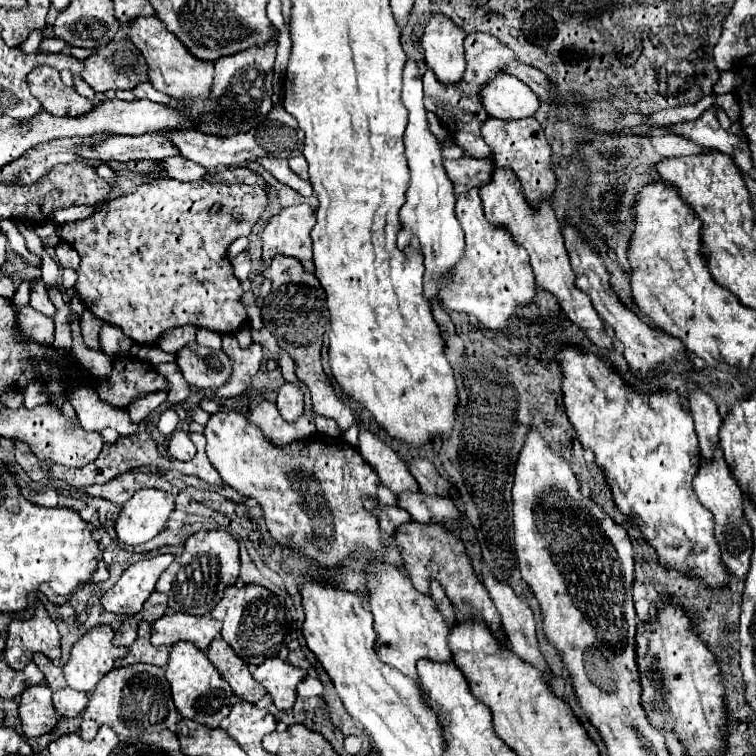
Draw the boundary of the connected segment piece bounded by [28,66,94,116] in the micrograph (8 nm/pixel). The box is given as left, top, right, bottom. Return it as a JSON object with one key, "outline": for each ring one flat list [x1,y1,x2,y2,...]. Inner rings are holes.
{"outline":[[48,66,36,68,32,74,28,74,28,84,32,94,42,102,42,108,50,114,58,114,58,116,86,114,86,110,94,106,74,88,64,86,64,82,58,76,58,70,54,68]]}

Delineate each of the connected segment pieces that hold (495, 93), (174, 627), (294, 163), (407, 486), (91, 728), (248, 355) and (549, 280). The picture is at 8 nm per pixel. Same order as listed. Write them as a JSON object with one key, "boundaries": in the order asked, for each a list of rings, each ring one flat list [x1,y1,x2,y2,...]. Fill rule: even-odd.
{"boundaries":[[[502,74,490,82,482,92,484,106,494,118,528,118,540,108,538,96,518,78]],[[182,612,166,614,152,624,152,644,174,646,180,640,186,640,206,652,220,630,222,624,212,616,190,616]],[[304,156,290,158,290,168,292,168,292,172,296,172,302,180,308,180,308,162,306,162]],[[360,428,360,438,358,438,356,450,374,468,380,482,386,488,390,488,394,494,402,494,404,490,410,490,410,492,420,490,418,482,414,482,414,476,410,474,406,462,402,458,398,458,398,454,392,452,372,432]],[[130,664,110,670,90,696,86,710,82,712,82,736,92,740,102,724,108,724,118,736,138,732,140,728,154,726,156,730,168,730,178,722,178,712,172,702,170,686,164,678,164,670,152,664]],[[222,336,222,350,230,354,234,360,234,374,226,382,226,386,216,390,218,398,236,398,240,396,252,382,252,378,258,374,258,366,262,360,262,346,252,344,248,350,240,348,236,336]],[[504,168,494,170,492,182,488,186,480,188,480,198,482,198,482,208,484,208,486,220,490,224,504,226,506,232,510,232,510,236,514,236,514,242,524,246,524,250,528,252,530,264,532,264,534,274,536,274,538,288,556,296,566,318,572,324,576,324,578,328,582,328,584,334,588,336,588,340,596,348,614,350,612,338,608,336,604,322,598,318,596,310,592,308,590,298,574,286,574,272,572,272,572,266,568,260,568,252,564,248,560,224,558,224,552,208,548,204,542,204,540,210,530,210,530,206,526,206,526,200,522,196,522,188,518,186,518,178,512,174,512,170,504,170]]]}

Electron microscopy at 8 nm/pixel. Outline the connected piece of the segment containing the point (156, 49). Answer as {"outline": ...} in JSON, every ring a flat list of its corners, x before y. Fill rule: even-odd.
{"outline":[[148,16,148,18,136,18,130,26,130,40,138,46,138,50,144,54,148,62,148,74,150,74,150,84,178,100,208,100,210,98,210,86,214,84,214,62,202,62,200,58,194,58,182,42,166,30,164,22,158,22,158,18]]}

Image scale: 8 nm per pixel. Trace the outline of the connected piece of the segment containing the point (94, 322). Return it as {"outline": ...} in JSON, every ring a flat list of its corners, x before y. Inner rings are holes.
{"outline":[[84,310,84,314,80,316,80,328,82,328,82,336,84,336,84,342,86,342,88,348,100,350,100,346,98,346,100,326,102,326,102,320,96,318,90,310]]}

